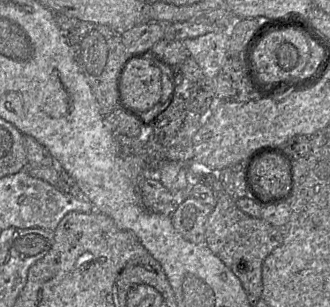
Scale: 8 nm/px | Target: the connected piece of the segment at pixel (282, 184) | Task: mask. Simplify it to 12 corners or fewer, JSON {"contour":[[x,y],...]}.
{"contour":[[275,154],[254,161],[249,179],[261,199],[289,188],[286,165]]}

